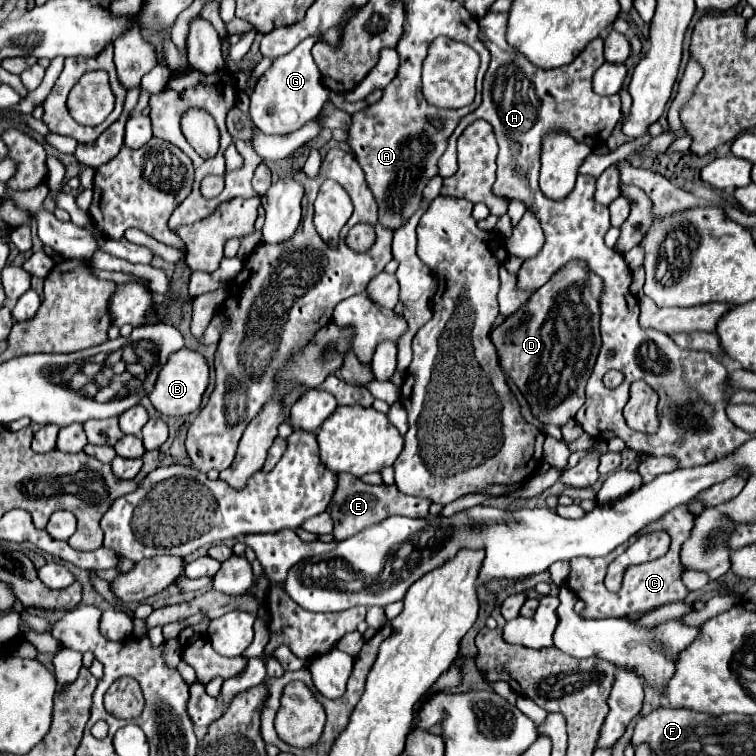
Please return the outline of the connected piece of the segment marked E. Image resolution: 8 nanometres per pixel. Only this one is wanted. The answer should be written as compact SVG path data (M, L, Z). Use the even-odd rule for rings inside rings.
M340 473L338 475L338 489L336 489L336 495L334 495L334 499L332 499L330 507L328 507L328 513L334 519L334 537L338 541L342 541L342 539L348 539L348 537L356 535L364 527L376 525L376 523L384 521L386 517L392 517L392 515L426 517L428 507L430 507L428 499L408 497L408 495L400 493L396 485L384 485L384 483L382 485L366 485L354 475Z

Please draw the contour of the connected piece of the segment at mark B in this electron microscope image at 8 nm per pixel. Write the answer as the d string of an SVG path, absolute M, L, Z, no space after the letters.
M182 347L180 351L176 351L174 355L170 355L168 363L162 367L162 371L158 373L156 385L152 389L152 393L148 395L152 405L156 407L156 411L160 411L162 415L170 415L170 417L184 417L194 413L200 407L202 395L208 387L208 377L210 377L210 369L208 369L208 361L202 353Z

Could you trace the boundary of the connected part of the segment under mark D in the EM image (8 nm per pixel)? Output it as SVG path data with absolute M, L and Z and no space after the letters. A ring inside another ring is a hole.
M572 261L566 267L562 267L546 285L534 291L528 303L524 303L524 307L520 307L518 313L504 317L504 321L490 331L490 339L498 351L498 361L502 371L518 385L518 389L530 403L534 417L542 423L552 423L562 427L584 405L584 387L602 345L598 329L602 287L602 279L588 271L584 263Z

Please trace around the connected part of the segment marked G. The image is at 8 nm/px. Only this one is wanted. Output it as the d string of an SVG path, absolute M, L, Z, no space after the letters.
M304 39L290 53L274 59L274 65L258 79L252 91L252 109L260 109L256 119L260 131L268 135L288 135L304 127L304 123L316 119L322 105L328 101L330 91L324 87L320 71L310 55L314 43L314 39Z

